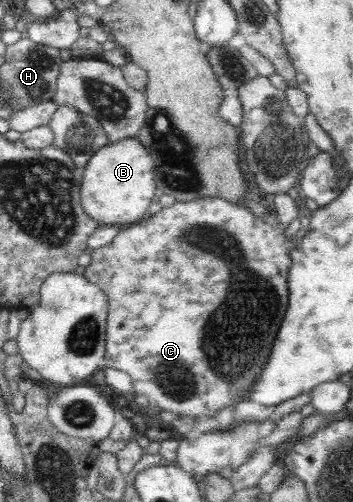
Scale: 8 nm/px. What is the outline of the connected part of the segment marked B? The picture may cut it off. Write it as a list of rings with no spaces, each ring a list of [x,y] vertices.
[[[135,138],[111,142],[97,150],[87,164],[81,188],[81,203],[85,211],[100,225],[127,225],[135,223],[147,211],[155,197],[152,156]]]

